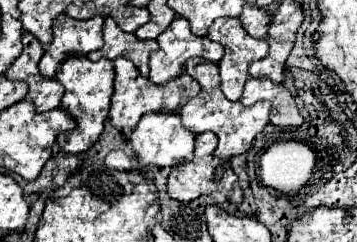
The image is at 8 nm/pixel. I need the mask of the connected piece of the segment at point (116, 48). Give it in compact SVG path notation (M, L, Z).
M105 18L103 42L105 42L103 48L89 54L91 60L99 60L99 58L115 60L123 56L123 58L129 58L139 68L141 76L149 74L149 54L159 48L155 40L139 40L135 38L135 34L121 32L113 18Z

